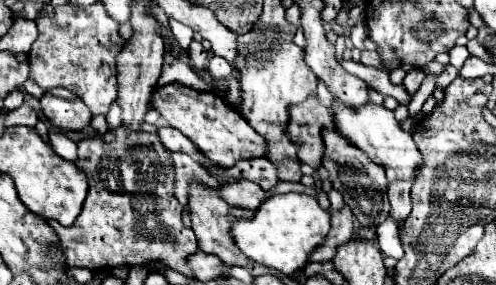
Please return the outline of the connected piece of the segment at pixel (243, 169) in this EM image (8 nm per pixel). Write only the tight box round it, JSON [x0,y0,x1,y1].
[221,159,279,191]

